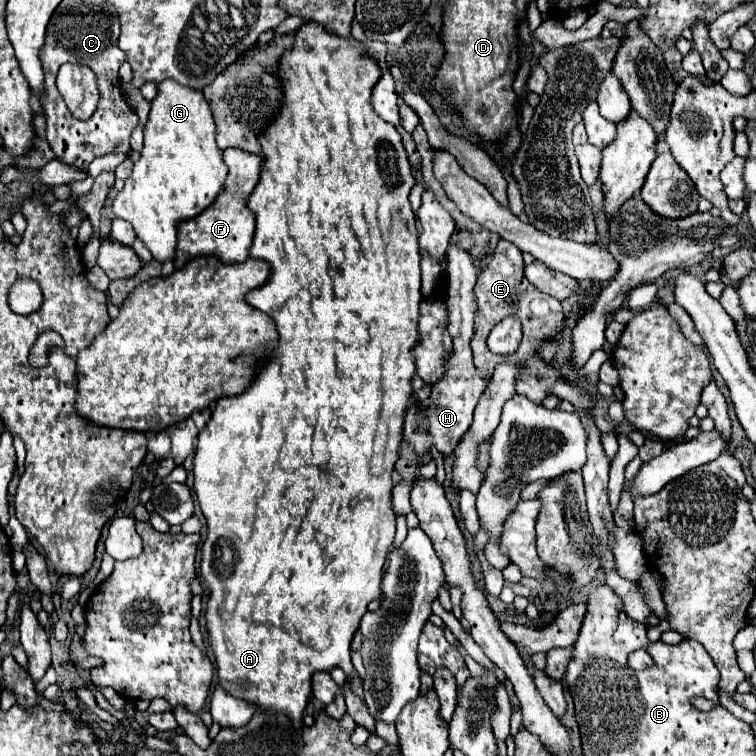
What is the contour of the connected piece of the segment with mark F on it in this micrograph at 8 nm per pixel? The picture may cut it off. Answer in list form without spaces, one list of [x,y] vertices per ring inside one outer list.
[[[237,148],[225,150],[223,160],[229,166],[225,190],[205,212],[201,212],[201,216],[195,216],[193,220],[185,220],[185,224],[181,224],[177,232],[177,256],[173,262],[175,268],[183,268],[183,264],[199,256],[215,256],[223,264],[243,262],[245,258],[249,258],[249,248],[255,232],[255,214],[247,208],[247,198],[259,182],[265,160],[263,156],[247,154],[245,150]]]

